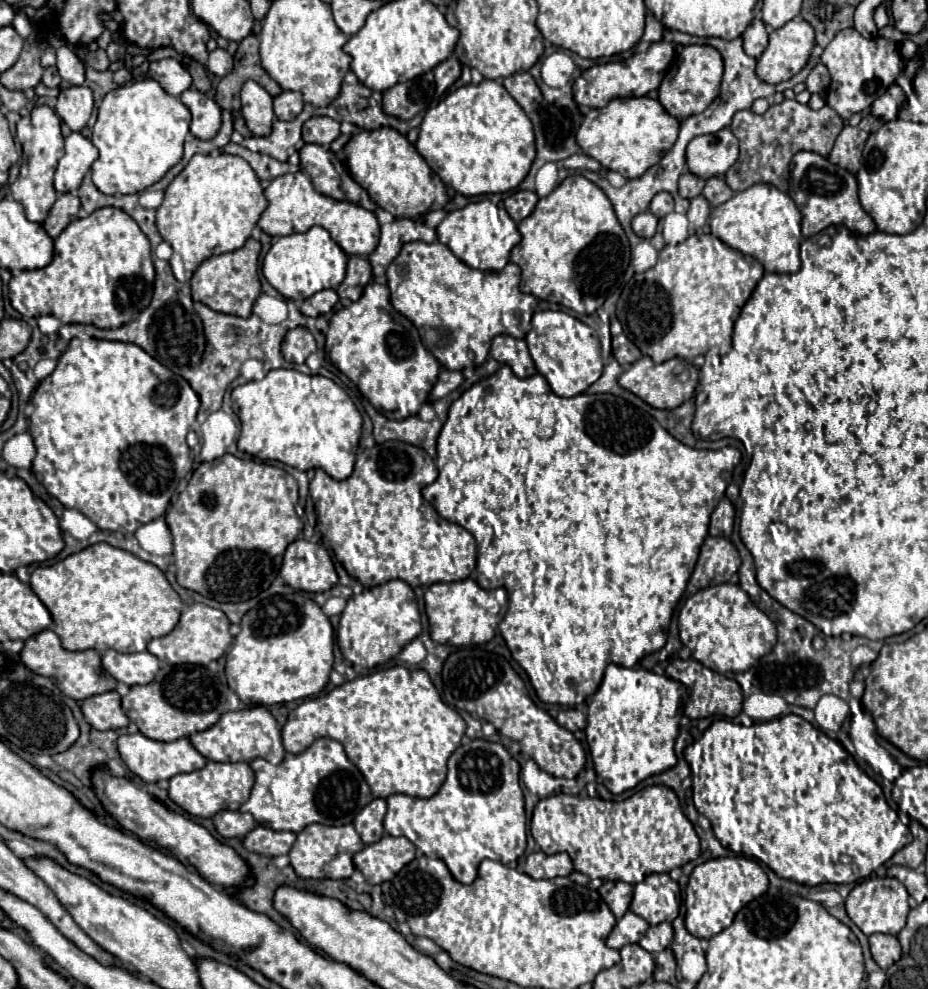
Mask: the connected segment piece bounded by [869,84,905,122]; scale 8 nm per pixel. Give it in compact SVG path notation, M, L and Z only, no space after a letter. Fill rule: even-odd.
M891 84L885 90L885 96L879 96L871 104L869 112L881 122L891 122L899 116L899 110L903 108L903 104L905 104L905 100L901 100L901 88L893 88L893 84Z

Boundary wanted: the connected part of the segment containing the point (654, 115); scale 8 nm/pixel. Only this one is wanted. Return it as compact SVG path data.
M631 96L615 98L603 108L589 110L577 132L577 144L585 154L599 160L607 170L615 170L625 178L639 178L675 144L677 134L679 118L667 114L659 100Z

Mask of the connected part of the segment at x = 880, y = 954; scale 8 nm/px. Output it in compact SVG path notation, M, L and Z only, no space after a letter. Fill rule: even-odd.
M871 934L869 936L869 946L871 946L871 954L873 960L887 970L891 964L895 964L901 958L901 946L897 936L891 934Z

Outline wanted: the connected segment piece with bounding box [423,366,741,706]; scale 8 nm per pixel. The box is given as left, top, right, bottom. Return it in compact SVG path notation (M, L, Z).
M501 366L493 376L477 382L451 404L447 422L443 424L441 434L437 438L435 464L439 468L439 476L433 484L423 488L423 498L445 520L463 526L475 536L479 546L477 584L485 590L493 586L507 588L509 610L501 620L499 630L513 658L527 672L539 700L559 706L577 706L585 702L599 688L603 672L609 664L633 668L643 656L649 656L657 650L660 650L659 661L667 660L676 652L674 641L679 640L679 608L675 610L675 606L681 594L685 592L687 580L697 564L699 548L707 536L713 508L723 498L725 488L731 482L733 468L739 464L739 460L741 452L735 446L727 446L721 450L695 450L681 444L665 428L661 428L661 424L653 416L635 408L623 398L615 398L613 394L595 394L595 396L577 394L573 398L561 398L549 388L547 380L541 374L535 374L531 378L517 378L509 366Z

